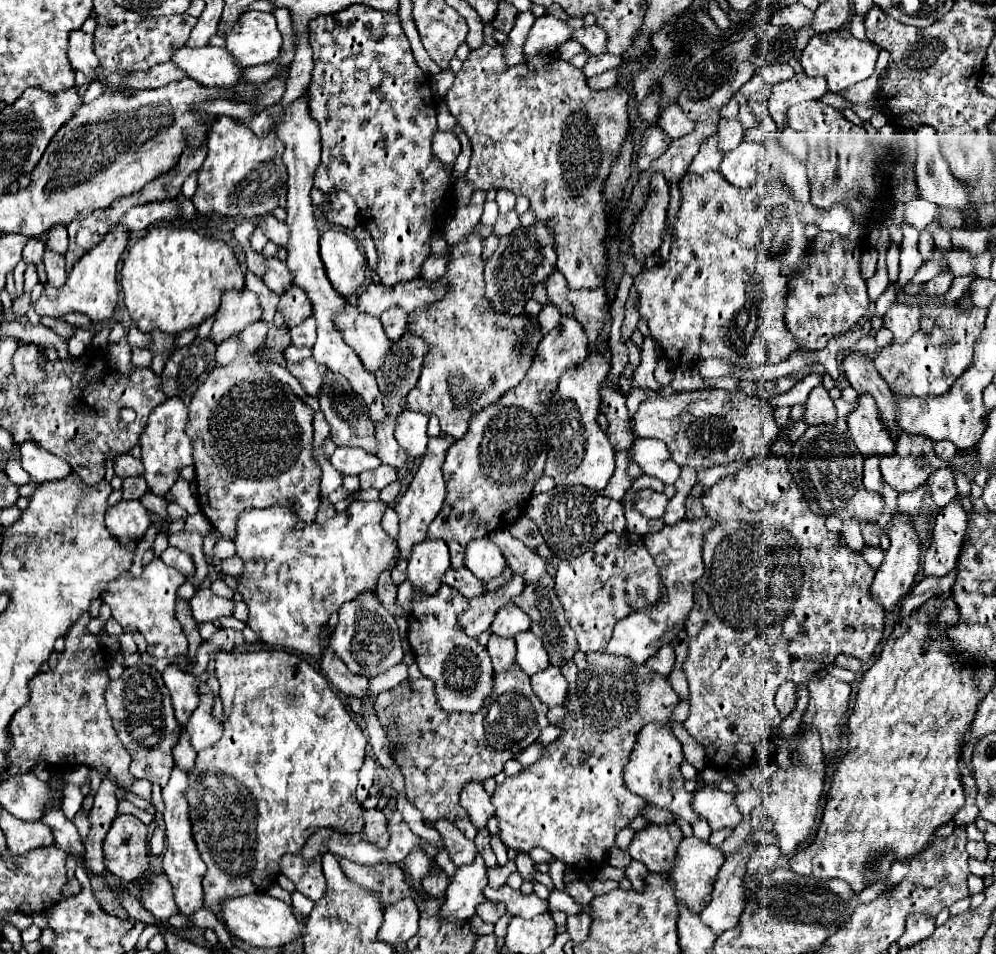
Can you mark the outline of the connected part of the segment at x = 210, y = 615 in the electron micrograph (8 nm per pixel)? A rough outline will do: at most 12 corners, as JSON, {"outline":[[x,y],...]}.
{"outline":[[199,588],[189,600],[197,622],[231,616],[235,600]]}

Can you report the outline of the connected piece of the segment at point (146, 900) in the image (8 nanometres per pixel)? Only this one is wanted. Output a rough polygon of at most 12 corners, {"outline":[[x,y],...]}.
{"outline":[[165,874],[145,886],[143,906],[157,920],[179,914]]}

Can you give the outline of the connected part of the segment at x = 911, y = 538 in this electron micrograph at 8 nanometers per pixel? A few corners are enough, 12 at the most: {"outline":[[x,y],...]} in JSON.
{"outline":[[905,518],[889,530],[891,548],[871,596],[891,612],[919,570],[919,540]]}

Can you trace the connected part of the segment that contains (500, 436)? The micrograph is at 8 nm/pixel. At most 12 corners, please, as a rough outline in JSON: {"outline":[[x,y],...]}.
{"outline":[[573,316],[517,388],[475,414],[443,464],[429,526],[451,566],[519,520],[543,476],[545,414],[587,360]]}

